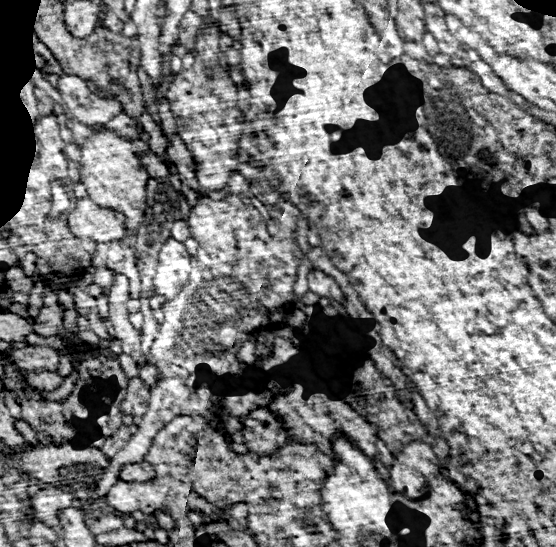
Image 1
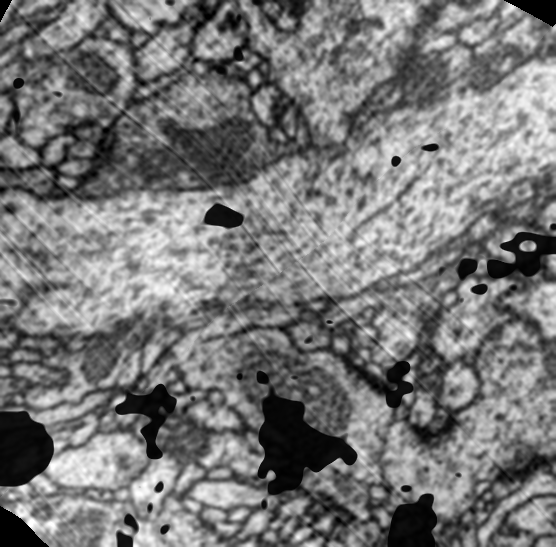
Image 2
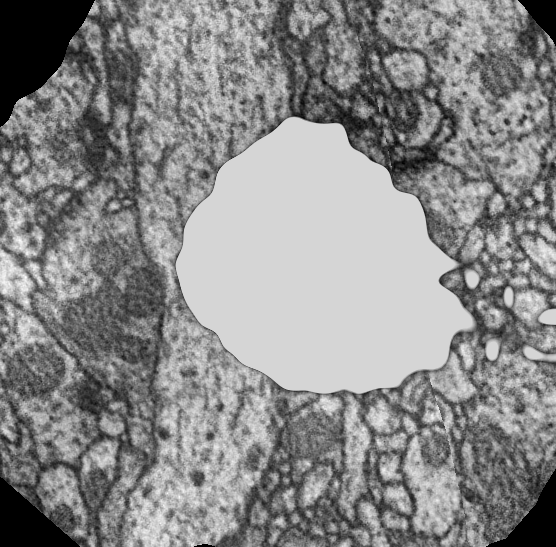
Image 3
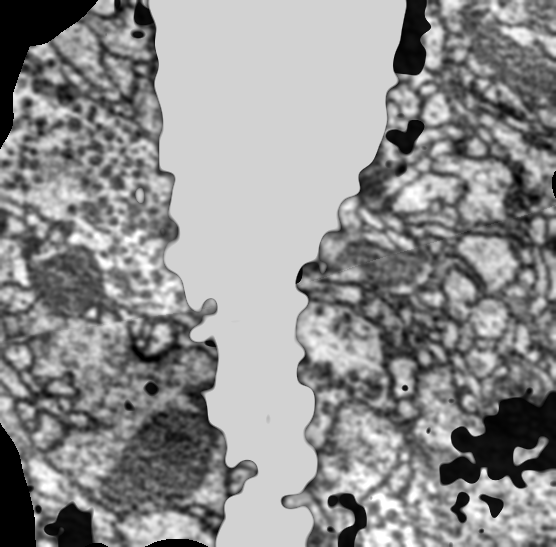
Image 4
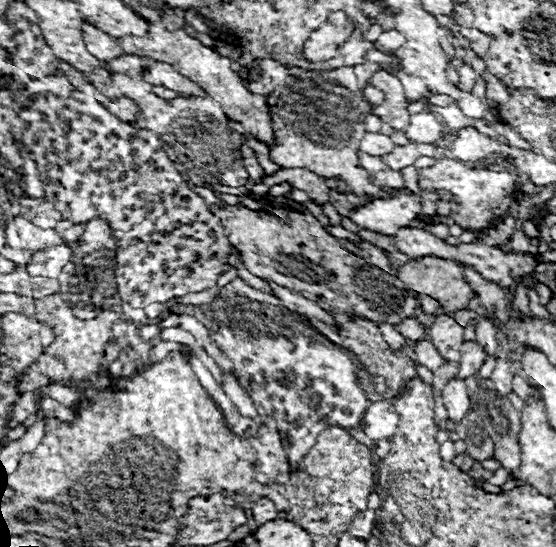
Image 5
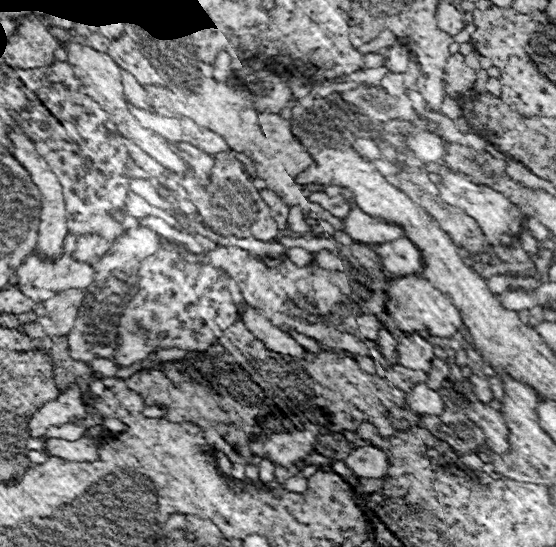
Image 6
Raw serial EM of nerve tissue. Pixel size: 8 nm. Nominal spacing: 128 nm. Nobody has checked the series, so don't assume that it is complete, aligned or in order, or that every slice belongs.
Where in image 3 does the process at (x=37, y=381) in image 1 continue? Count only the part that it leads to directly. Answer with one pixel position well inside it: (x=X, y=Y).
(x=545, y=230)

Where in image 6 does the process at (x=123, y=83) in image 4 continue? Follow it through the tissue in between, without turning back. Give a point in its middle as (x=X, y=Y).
(x=133, y=89)

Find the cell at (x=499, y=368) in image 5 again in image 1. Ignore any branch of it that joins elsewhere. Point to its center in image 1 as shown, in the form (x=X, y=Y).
(x=87, y=108)

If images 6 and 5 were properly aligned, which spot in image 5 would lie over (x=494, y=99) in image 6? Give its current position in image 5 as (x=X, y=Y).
(x=480, y=75)

